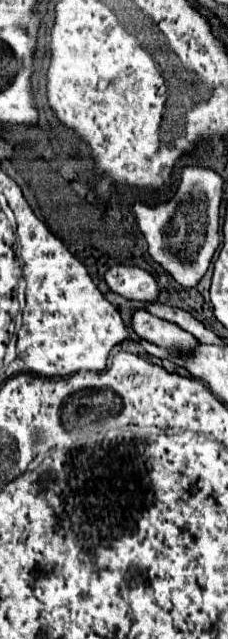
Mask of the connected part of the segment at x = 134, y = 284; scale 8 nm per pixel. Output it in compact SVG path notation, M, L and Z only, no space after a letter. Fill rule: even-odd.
M112 267L106 271L106 283L108 287L132 301L142 301L142 303L154 303L158 299L158 285L156 279L140 269L140 267Z

